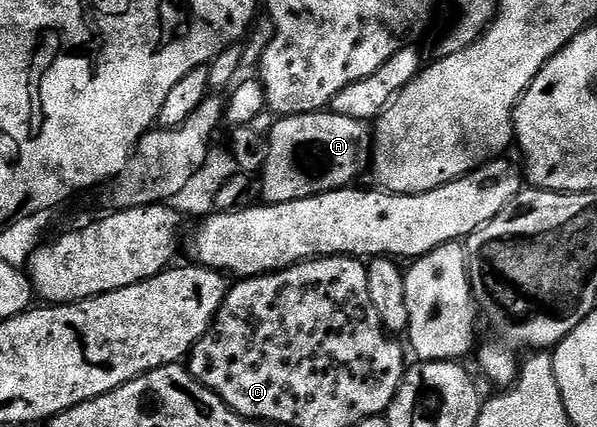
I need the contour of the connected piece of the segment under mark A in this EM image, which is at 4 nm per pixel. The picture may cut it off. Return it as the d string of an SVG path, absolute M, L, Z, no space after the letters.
M330 109L301 115L285 115L277 118L275 122L272 132L266 135L268 160L264 163L264 175L259 176L264 203L302 201L306 197L353 186L357 182L355 179L359 177L360 170L369 166L374 139L368 123L358 121L354 117L342 117Z

